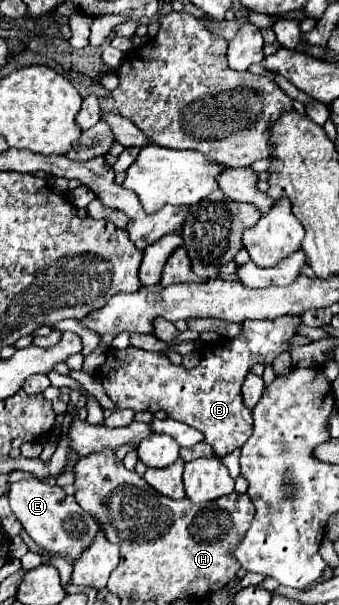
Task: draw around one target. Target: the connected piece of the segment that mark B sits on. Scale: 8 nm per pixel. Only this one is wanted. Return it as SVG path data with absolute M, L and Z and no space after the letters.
M285 315L281 319L261 319L261 321L249 321L243 323L243 331L229 341L215 343L207 349L201 349L201 363L193 369L185 367L175 367L165 353L153 353L153 351L143 351L137 347L127 347L123 351L119 349L109 349L107 351L107 363L101 367L103 375L103 387L109 395L109 399L119 405L119 409L133 409L133 411L165 411L171 419L181 421L185 425L195 427L201 431L207 439L207 443L215 449L219 457L229 455L237 447L243 447L245 441L249 439L253 431L253 417L251 409L245 407L241 399L241 385L245 375L249 373L251 363L273 363L273 359L287 351L287 341L297 333L297 325L301 323L301 317Z

